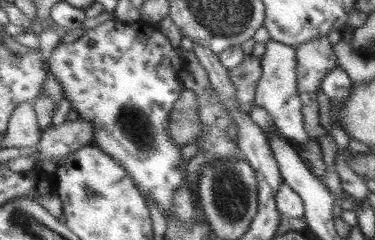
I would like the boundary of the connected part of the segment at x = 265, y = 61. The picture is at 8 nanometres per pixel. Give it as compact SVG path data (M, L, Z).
M274 40L266 42L266 51L260 59L262 68L262 77L259 79L254 94L254 104L265 109L267 113L273 118L275 126L277 126L280 133L285 137L291 139L292 142L297 143L301 149L301 159L311 164L311 173L316 175L323 174L327 167L323 163L323 153L321 152L320 143L311 141L307 135L302 115L302 102L297 92L297 59L296 59L295 45L287 45L278 43Z

